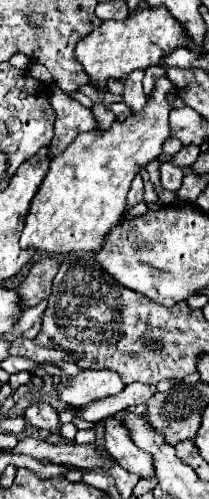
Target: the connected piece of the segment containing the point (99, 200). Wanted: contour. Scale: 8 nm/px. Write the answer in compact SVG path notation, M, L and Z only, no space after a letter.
M158 78L154 92L142 112L134 112L124 122L114 122L112 130L104 134L82 132L64 150L64 154L50 160L50 170L32 198L20 246L34 248L48 256L66 256L72 252L100 250L100 238L108 234L112 222L118 222L126 210L126 194L138 166L146 166L162 154L164 140L170 138L168 112L172 106L166 94L178 90L168 78Z

